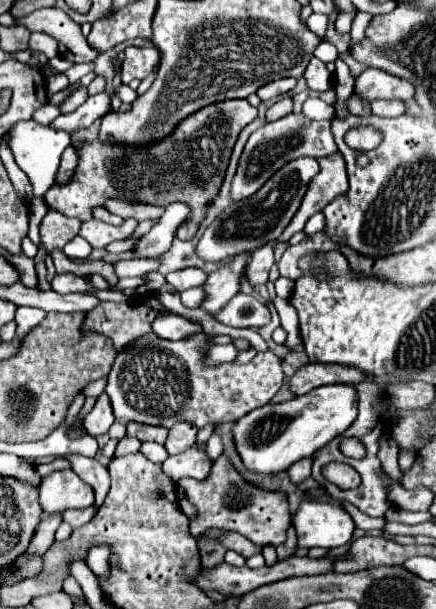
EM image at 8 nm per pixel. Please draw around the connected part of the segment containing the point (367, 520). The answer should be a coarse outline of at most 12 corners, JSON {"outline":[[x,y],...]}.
{"outline":[[343,503],[357,527],[381,530],[385,518],[373,518],[349,503]]}

